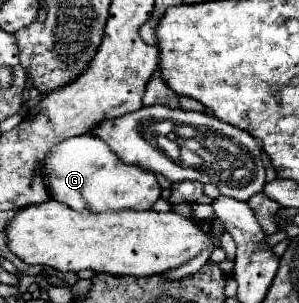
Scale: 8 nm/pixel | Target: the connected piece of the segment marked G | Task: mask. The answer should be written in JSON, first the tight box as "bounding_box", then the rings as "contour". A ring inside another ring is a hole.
{"bounding_box":[42,136,160,212],"contour":[[[74,136],[50,148],[42,168],[46,184],[54,200],[76,212],[118,212],[118,210],[150,210],[160,200],[160,186],[152,172],[124,164],[98,136]]]}

